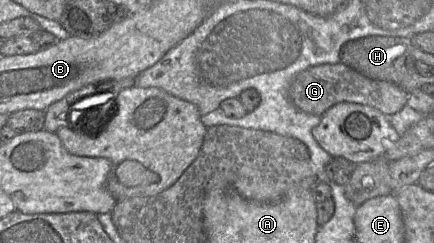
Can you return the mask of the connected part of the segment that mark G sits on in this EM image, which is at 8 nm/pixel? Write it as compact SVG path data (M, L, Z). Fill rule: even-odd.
M338 63L313 66L296 74L289 84L288 98L298 110L317 116L343 102L369 106L385 115L392 115L407 104L408 93L393 83L369 79Z

